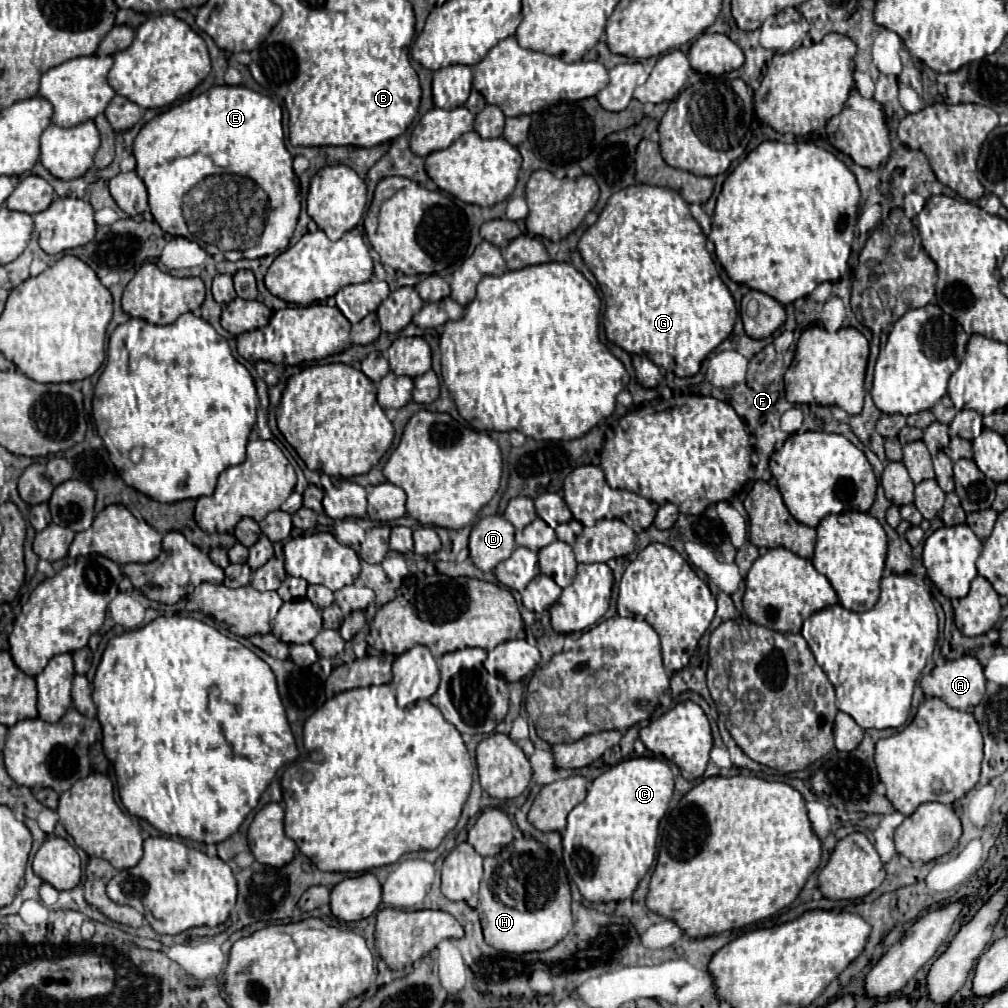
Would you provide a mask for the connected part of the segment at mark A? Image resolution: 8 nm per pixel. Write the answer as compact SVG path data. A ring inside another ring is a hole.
M962 656L936 666L920 682L924 696L944 700L956 710L972 710L984 696L986 678L974 656Z

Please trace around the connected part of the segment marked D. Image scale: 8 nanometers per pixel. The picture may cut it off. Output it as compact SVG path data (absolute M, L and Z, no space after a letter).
M500 514L482 518L470 532L470 558L480 570L494 570L514 550L514 526Z

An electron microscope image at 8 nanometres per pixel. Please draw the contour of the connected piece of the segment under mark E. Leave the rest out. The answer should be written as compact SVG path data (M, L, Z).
M212 86L210 90L202 92L196 98L188 98L166 112L158 114L152 118L148 124L144 124L134 140L134 158L136 158L136 174L142 178L148 190L148 204L154 220L160 224L160 228L170 234L170 236L182 236L182 238L192 238L196 240L206 252L208 250L218 250L226 260L254 260L262 258L274 252L284 252L290 236L294 234L298 214L300 214L300 194L296 186L296 174L292 170L292 156L284 146L284 130L282 130L282 110L276 102L272 102L268 96L262 96L246 86Z

